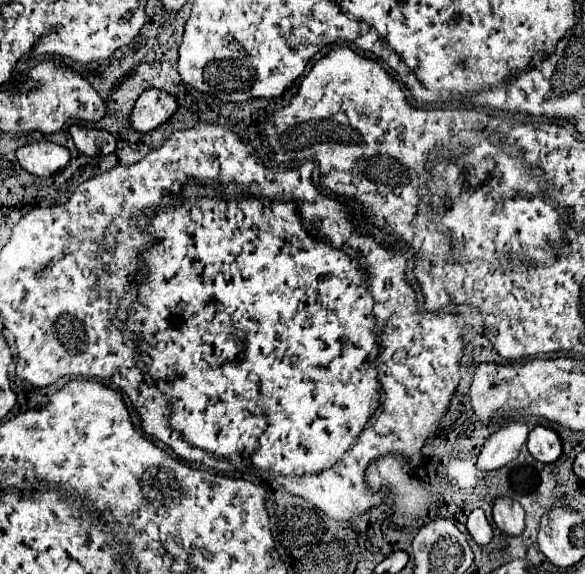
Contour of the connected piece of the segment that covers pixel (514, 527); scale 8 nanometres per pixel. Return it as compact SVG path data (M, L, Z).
M496 498L494 522L506 536L520 536L524 530L524 510L512 498Z

